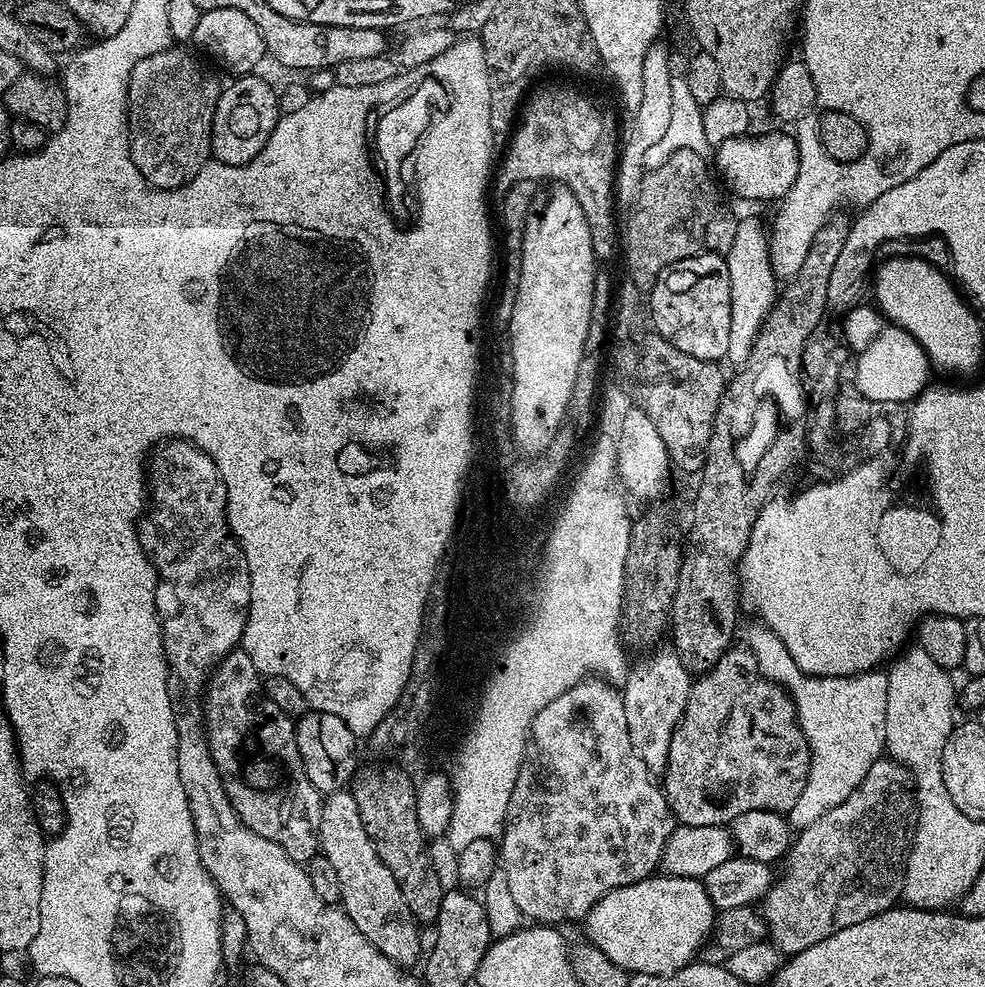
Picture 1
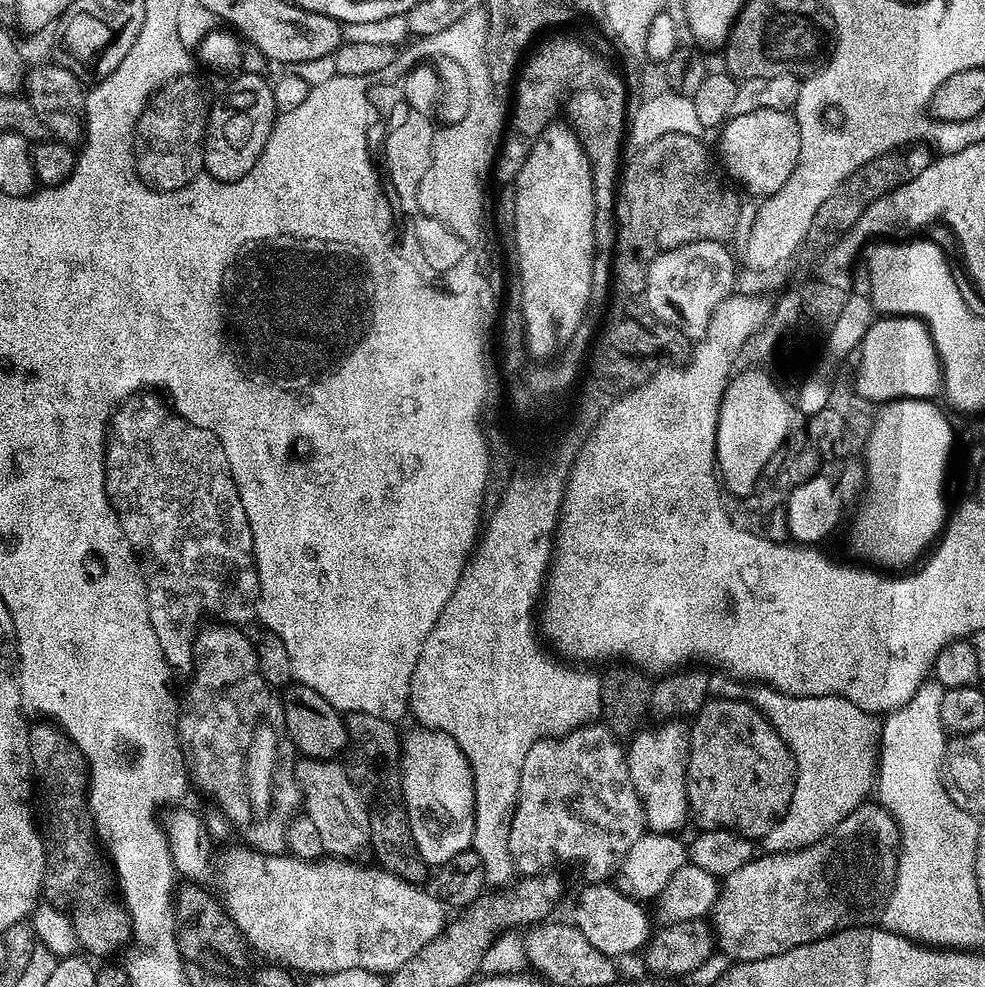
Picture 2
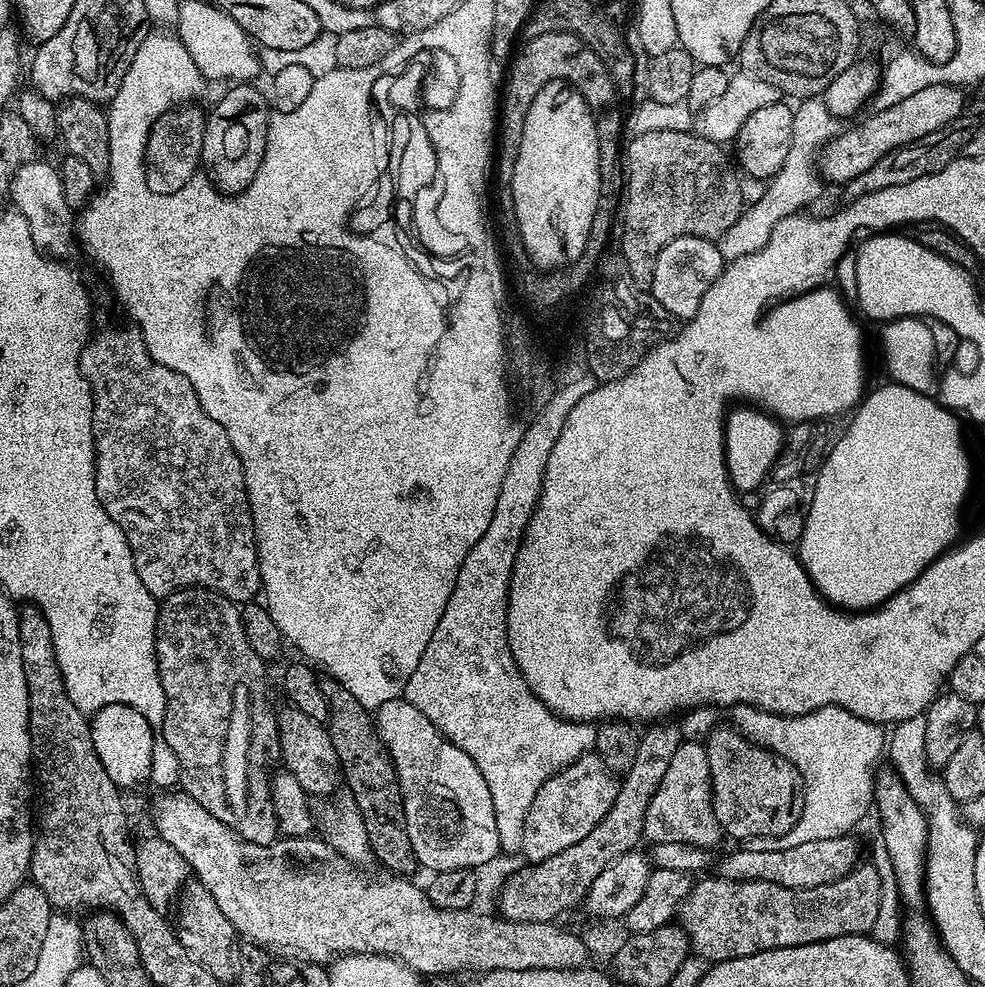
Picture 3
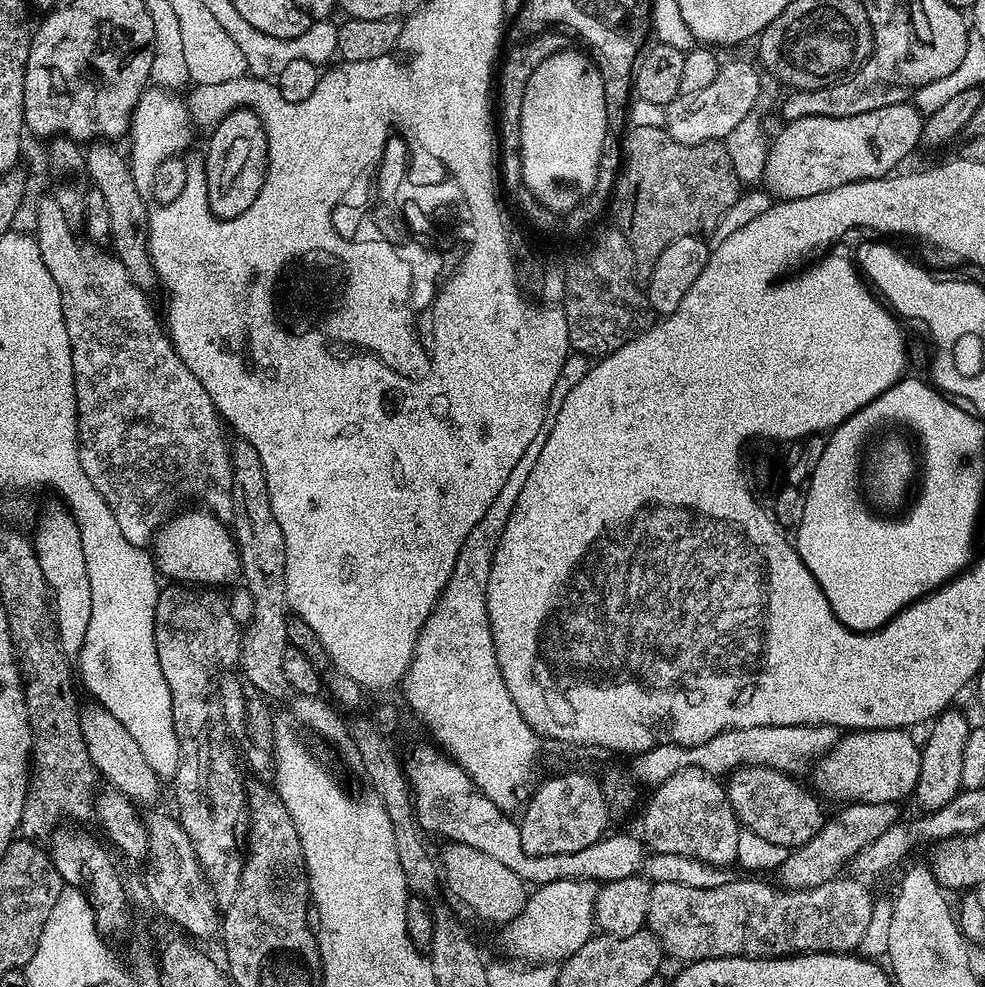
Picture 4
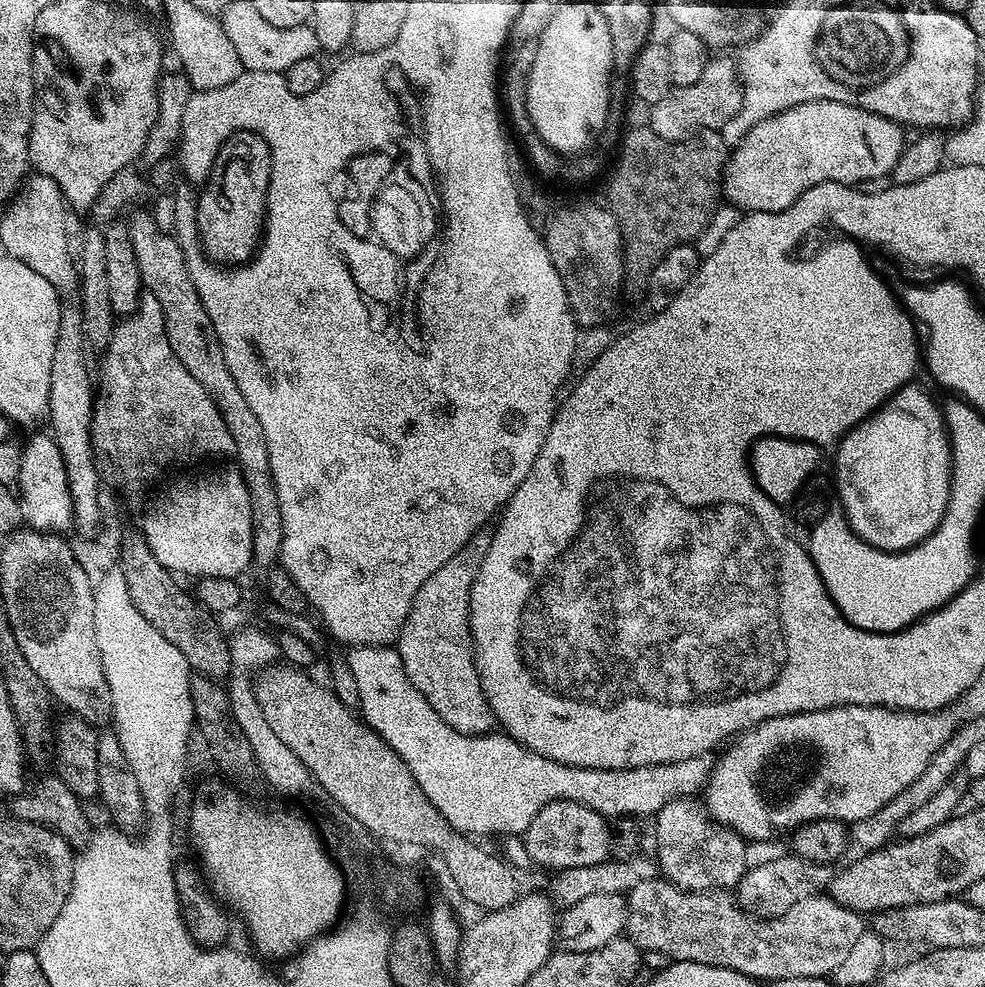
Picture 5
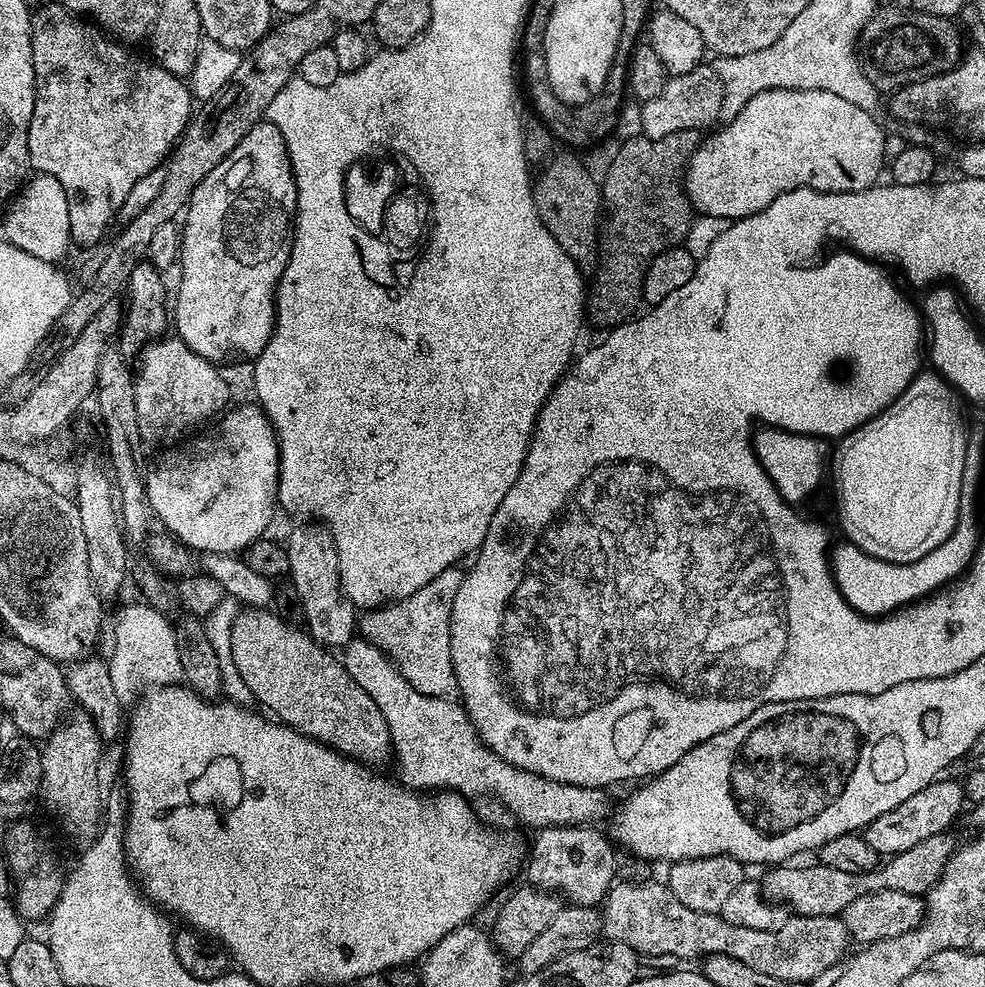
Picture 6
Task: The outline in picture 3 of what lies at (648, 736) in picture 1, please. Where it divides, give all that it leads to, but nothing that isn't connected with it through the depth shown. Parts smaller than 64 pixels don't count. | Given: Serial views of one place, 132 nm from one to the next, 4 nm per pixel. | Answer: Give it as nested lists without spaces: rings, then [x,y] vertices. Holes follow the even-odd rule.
[[[684,740],[678,750],[674,750],[662,784],[654,790],[654,798],[650,798],[650,806],[646,809],[644,834],[652,844],[682,842],[709,850],[715,849],[715,844],[722,840],[720,823],[712,805],[710,762],[703,743]]]

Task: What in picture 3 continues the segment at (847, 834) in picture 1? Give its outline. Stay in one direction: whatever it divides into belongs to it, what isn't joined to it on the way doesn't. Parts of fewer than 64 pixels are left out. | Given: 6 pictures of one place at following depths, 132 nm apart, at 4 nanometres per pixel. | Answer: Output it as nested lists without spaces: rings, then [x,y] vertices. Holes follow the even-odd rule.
[[[864,862],[832,884],[813,888],[787,888],[757,880],[697,879],[682,902],[678,923],[688,935],[691,951],[710,962],[843,936],[863,936],[871,933],[878,919],[881,875],[881,869]]]

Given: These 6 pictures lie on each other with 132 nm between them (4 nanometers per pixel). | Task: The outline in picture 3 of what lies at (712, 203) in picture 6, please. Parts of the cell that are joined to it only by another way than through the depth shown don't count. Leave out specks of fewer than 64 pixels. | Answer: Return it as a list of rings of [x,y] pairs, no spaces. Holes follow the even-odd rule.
[[[931,84],[922,90],[914,90],[910,98],[902,98],[902,102],[894,102],[894,106],[875,111],[874,116],[862,121],[857,128],[845,127],[820,151],[818,171],[821,181],[846,185],[858,178],[858,174],[870,170],[878,158],[897,152],[907,144],[926,138],[926,134],[934,134],[934,130],[942,130],[947,124],[961,119],[965,115],[964,92],[963,87],[954,84]]]

